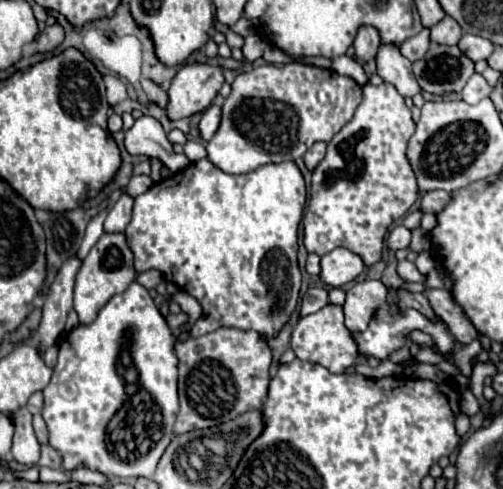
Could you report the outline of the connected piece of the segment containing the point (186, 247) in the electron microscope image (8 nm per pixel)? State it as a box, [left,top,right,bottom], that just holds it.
[124,160,306,338]

